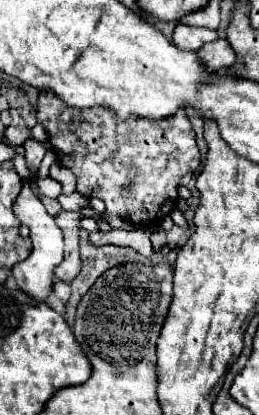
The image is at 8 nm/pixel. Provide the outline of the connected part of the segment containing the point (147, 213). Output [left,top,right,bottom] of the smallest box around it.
[36,91,200,229]

